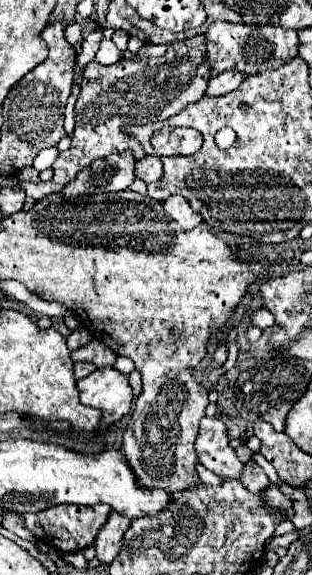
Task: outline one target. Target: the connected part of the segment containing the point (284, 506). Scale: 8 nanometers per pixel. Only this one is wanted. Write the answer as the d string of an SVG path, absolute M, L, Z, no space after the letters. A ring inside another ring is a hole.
M269 485L269 489L265 489L263 497L265 497L265 503L267 503L269 507L273 507L273 511L281 511L287 519L293 517L291 501L289 501L289 499L287 499L275 485Z

